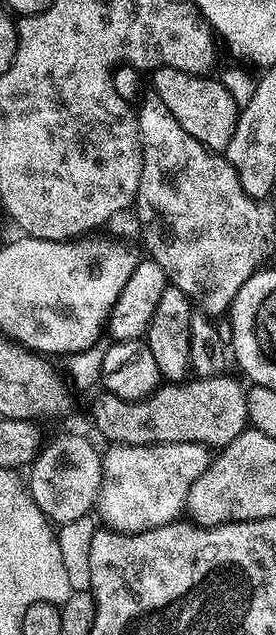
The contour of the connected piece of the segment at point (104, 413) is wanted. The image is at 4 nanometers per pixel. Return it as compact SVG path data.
M220 376L215 378L190 377L183 382L171 382L158 386L154 394L149 394L138 402L123 400L108 392L93 402L93 422L97 430L113 444L124 446L154 446L155 444L199 444L206 448L220 448L231 444L247 428L246 387L240 386L233 378Z

